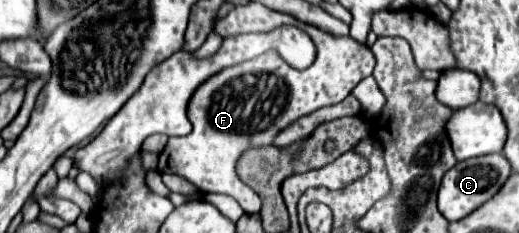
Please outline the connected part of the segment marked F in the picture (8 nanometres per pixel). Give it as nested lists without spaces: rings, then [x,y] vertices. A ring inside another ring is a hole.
[[[301,22],[301,28],[317,46],[317,60],[307,70],[295,70],[277,52],[267,52],[237,66],[213,74],[209,82],[197,88],[189,100],[189,122],[193,130],[187,136],[173,136],[159,154],[157,172],[171,172],[193,182],[201,192],[217,192],[233,196],[245,214],[257,214],[259,196],[239,180],[235,164],[251,146],[271,144],[273,138],[297,118],[317,108],[341,102],[375,66],[373,52],[355,42],[351,36],[335,36],[313,24]]]

